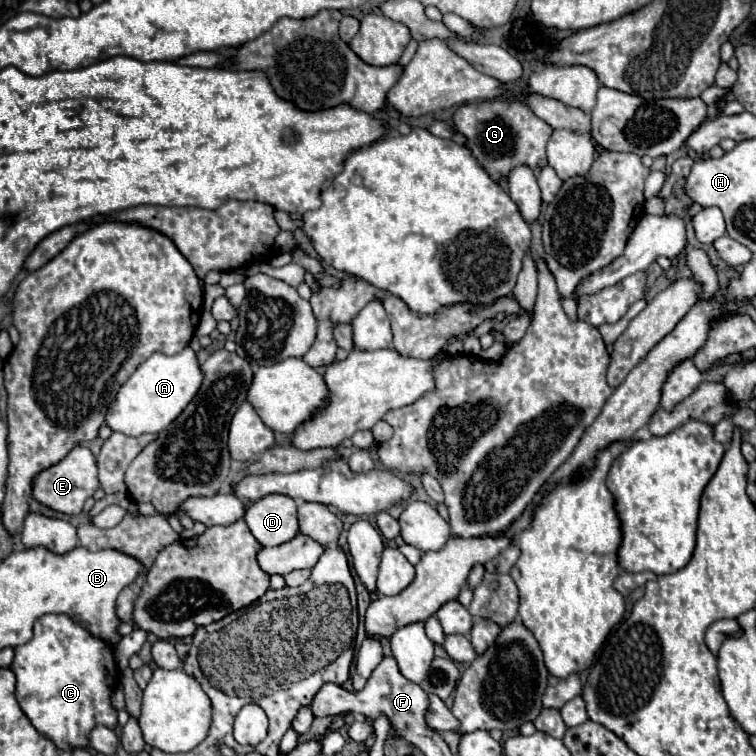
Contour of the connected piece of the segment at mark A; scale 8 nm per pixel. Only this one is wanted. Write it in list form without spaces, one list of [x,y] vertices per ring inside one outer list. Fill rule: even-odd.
[[[189,346],[175,356],[155,352],[143,364],[139,364],[137,370],[129,376],[129,380],[119,388],[115,402],[107,410],[105,422],[111,430],[129,436],[141,436],[147,432],[157,434],[165,430],[165,426],[169,426],[193,400],[201,386],[201,380],[203,372],[197,364],[195,352]]]

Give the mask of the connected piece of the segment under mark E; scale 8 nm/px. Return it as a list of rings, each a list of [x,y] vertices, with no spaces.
[[[75,446],[61,462],[41,470],[35,478],[33,478],[33,486],[31,486],[31,494],[37,502],[41,502],[43,506],[67,514],[67,516],[75,516],[81,514],[83,510],[83,502],[93,496],[93,492],[99,488],[99,480],[97,480],[97,466],[95,466],[95,456],[91,454],[89,448],[85,446]]]

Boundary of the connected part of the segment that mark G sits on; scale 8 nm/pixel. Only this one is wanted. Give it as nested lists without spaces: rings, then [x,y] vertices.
[[[501,96],[485,102],[463,104],[453,114],[453,122],[455,128],[467,138],[467,150],[495,182],[507,178],[517,166],[529,166],[531,170],[547,166],[545,146],[553,134],[553,128],[547,122],[541,122],[541,118],[537,118],[529,106],[521,102],[521,98],[509,100]]]

